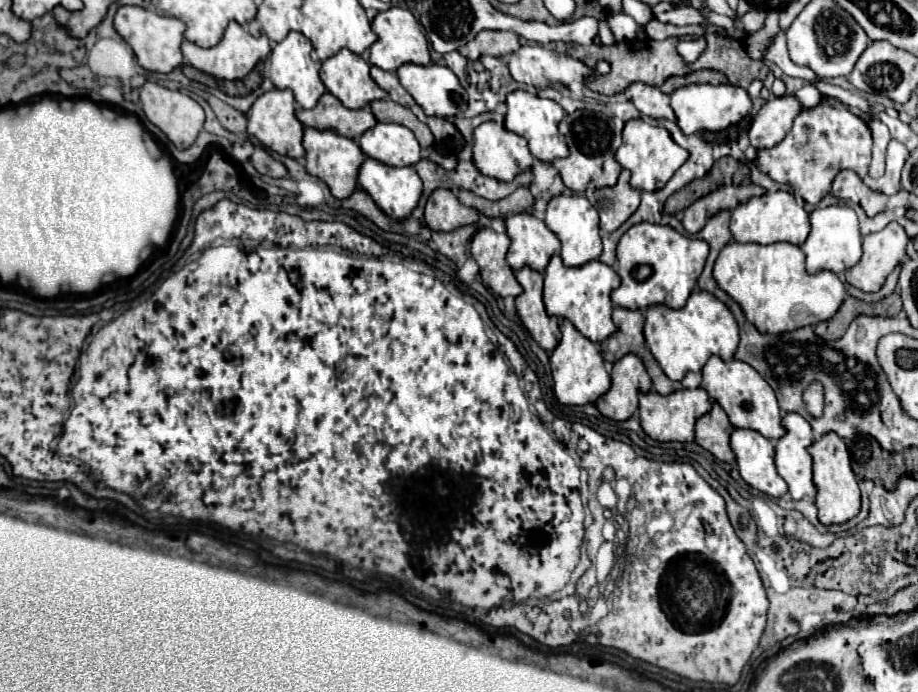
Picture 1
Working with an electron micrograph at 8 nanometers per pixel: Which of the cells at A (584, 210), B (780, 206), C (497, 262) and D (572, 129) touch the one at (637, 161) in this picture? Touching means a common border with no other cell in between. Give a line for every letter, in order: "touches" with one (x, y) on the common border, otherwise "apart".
A: apart
B: apart
C: apart
D: touches (617, 150)

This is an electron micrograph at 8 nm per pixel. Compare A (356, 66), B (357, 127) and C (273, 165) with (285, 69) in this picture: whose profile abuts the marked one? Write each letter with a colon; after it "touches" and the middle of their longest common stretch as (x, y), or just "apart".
A: touches (320, 77)
B: touches (313, 106)
C: apart

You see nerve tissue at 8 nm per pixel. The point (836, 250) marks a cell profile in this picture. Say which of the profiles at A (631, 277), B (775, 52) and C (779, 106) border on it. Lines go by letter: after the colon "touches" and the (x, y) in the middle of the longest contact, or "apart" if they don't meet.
A: apart
B: apart
C: apart

